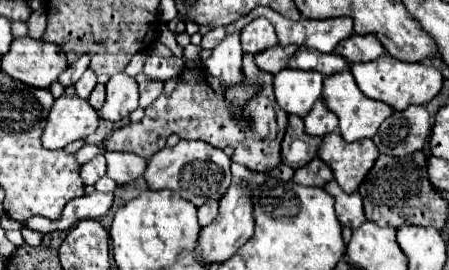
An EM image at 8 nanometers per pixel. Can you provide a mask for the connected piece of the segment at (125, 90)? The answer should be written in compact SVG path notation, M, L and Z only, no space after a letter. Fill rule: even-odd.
M125 71L113 75L105 87L107 87L107 101L99 109L99 117L107 121L121 121L139 107L137 81Z

